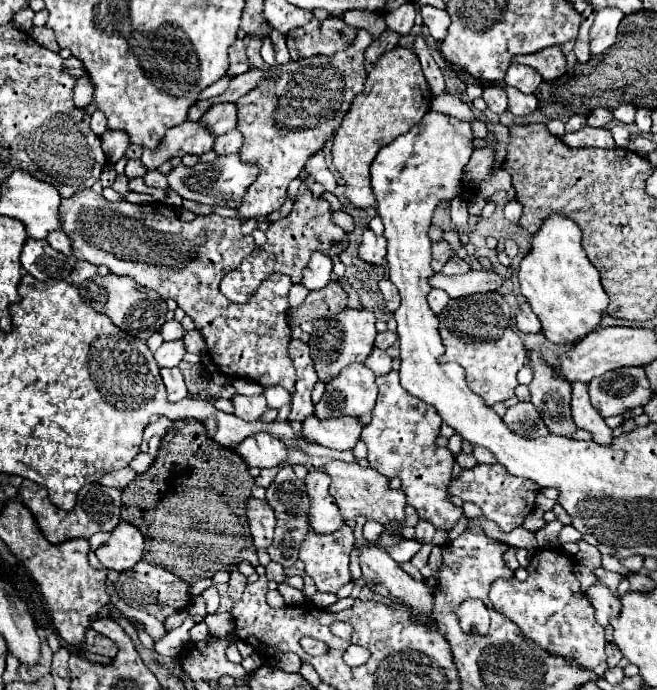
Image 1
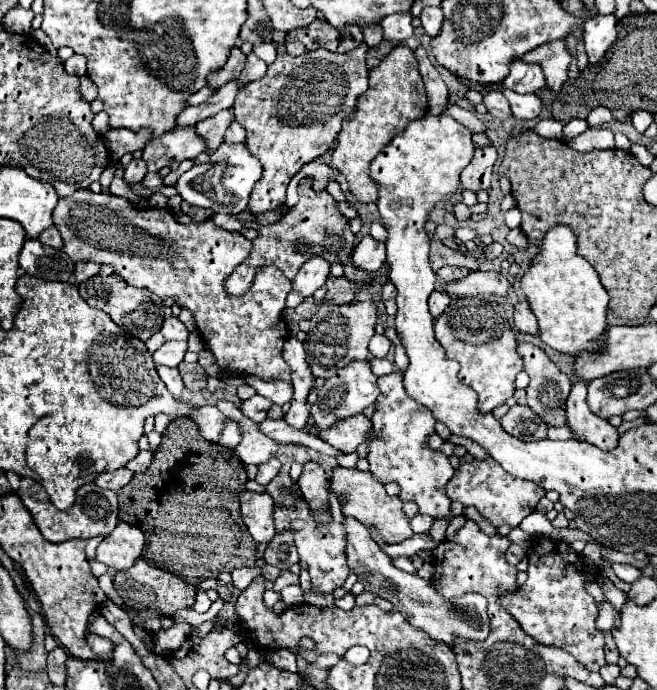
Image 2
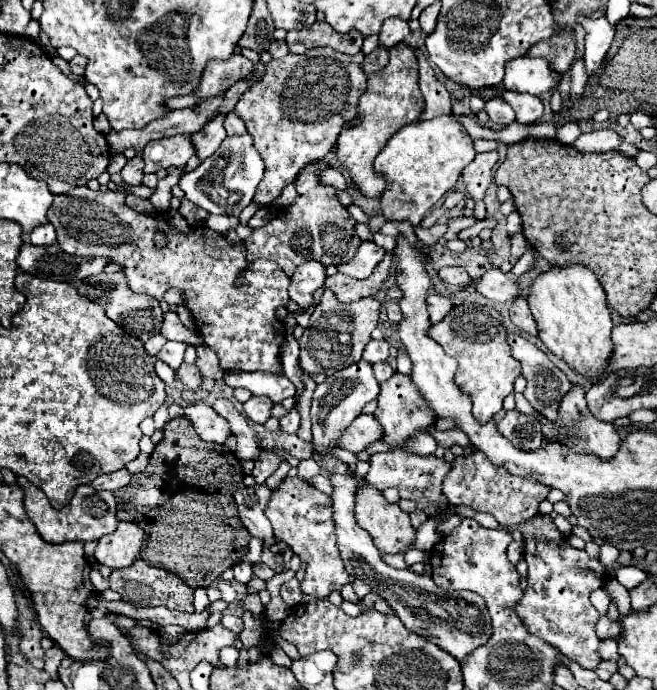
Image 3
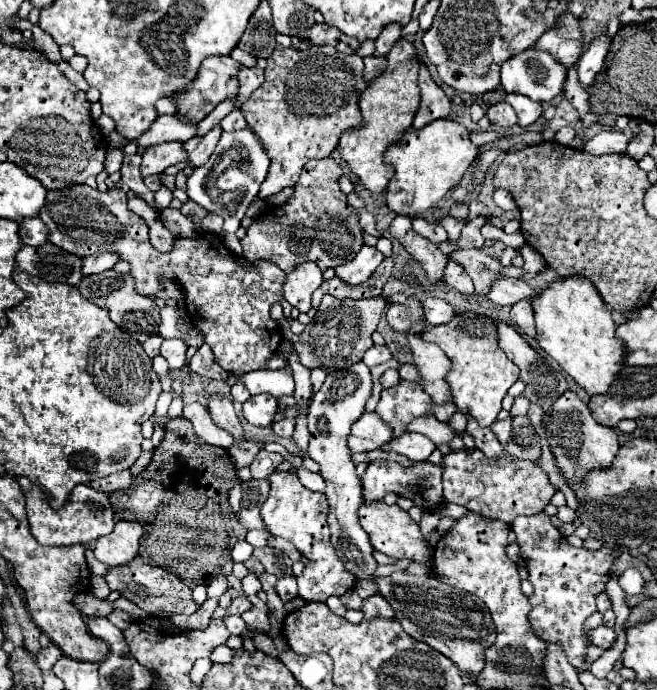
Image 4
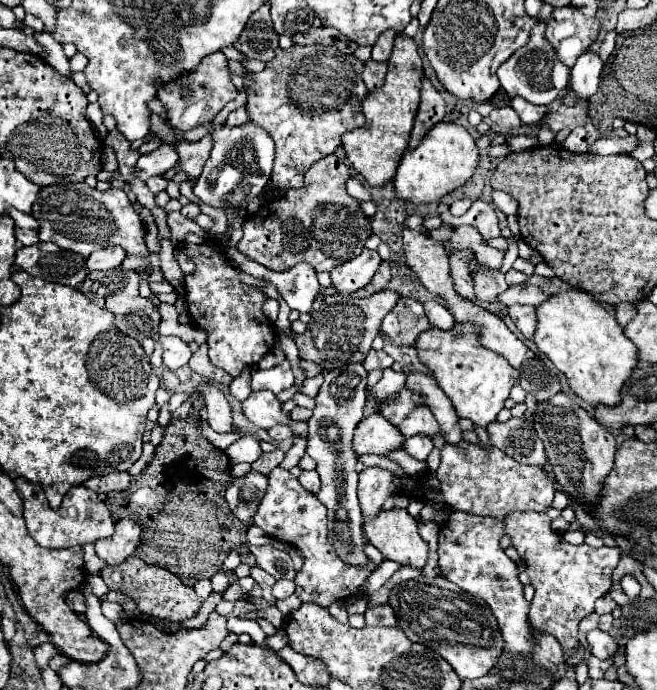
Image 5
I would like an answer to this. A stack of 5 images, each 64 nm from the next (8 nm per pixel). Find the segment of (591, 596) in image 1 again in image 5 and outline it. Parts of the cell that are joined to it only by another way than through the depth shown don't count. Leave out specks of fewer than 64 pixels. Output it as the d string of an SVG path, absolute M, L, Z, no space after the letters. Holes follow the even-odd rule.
M594 630L594 632L588 632L586 638L588 638L588 644L592 648L592 654L598 656L598 658L608 658L618 650L618 644L616 644L614 636L608 634L608 632Z

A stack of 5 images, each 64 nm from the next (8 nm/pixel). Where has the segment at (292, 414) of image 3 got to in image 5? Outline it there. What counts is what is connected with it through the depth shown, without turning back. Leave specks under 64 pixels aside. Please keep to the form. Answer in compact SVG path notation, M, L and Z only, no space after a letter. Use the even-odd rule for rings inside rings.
M276 424L268 430L270 438L280 442L280 440L286 440L286 438L292 438L292 428L288 428L288 424Z

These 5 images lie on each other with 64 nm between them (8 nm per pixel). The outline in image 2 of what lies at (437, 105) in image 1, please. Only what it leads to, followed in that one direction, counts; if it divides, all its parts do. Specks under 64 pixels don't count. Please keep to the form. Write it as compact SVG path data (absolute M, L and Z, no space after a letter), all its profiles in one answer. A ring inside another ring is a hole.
M448 102L448 108L444 110L446 114L450 114L454 120L458 120L458 122L464 122L474 134L476 132L484 132L486 130L486 126L484 126L484 122L472 112L472 110L466 110L466 108L460 108L458 104L452 104L452 102Z

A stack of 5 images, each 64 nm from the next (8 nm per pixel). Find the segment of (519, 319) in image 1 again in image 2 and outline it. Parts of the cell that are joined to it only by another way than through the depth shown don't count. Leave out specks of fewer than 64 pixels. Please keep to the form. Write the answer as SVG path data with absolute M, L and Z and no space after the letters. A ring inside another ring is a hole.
M518 302L514 306L514 326L518 328L518 332L526 332L526 334L538 334L538 324L536 324L536 316L532 314L532 310L528 308L528 302Z

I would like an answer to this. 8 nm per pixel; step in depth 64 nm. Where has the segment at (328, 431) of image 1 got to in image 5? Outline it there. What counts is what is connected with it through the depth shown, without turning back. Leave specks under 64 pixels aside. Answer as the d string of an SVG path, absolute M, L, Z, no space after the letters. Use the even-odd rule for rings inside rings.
M374 412L364 416L356 426L352 448L356 448L356 454L386 454L390 450L398 450L402 442L404 436L400 430Z

